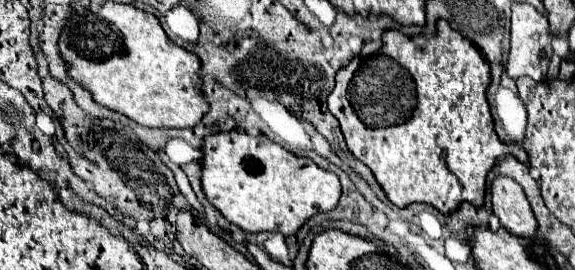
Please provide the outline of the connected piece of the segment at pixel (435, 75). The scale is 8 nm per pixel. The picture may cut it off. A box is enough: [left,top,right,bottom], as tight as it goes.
[328,19,528,215]

